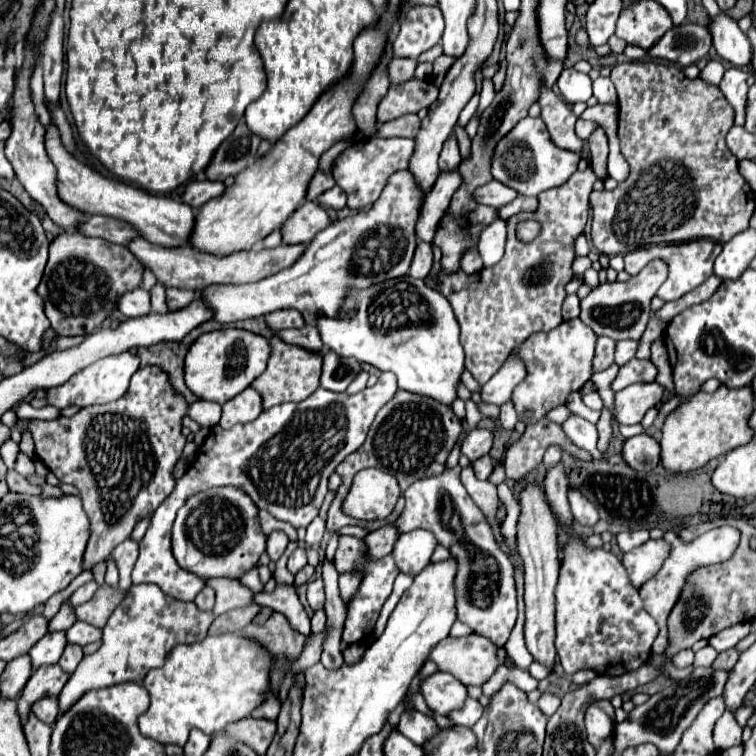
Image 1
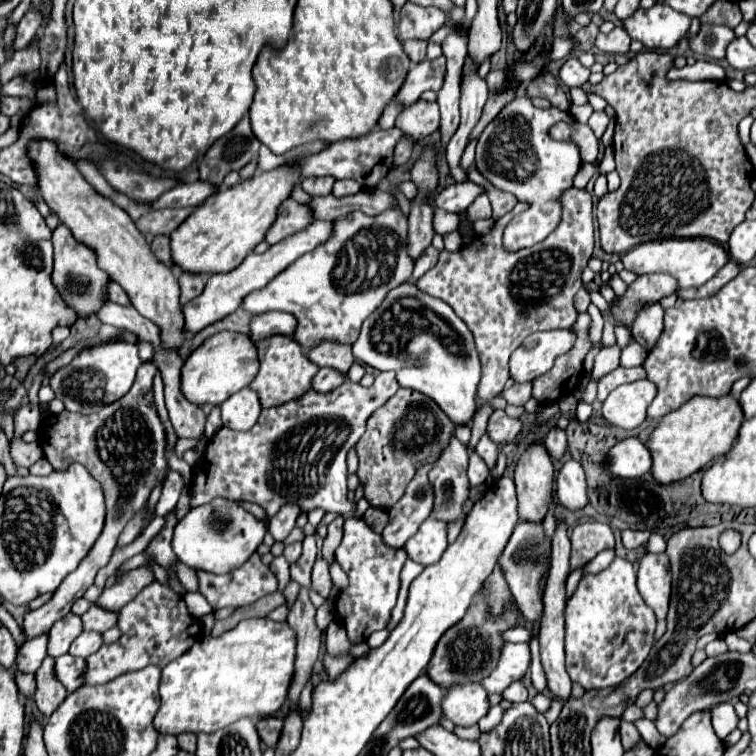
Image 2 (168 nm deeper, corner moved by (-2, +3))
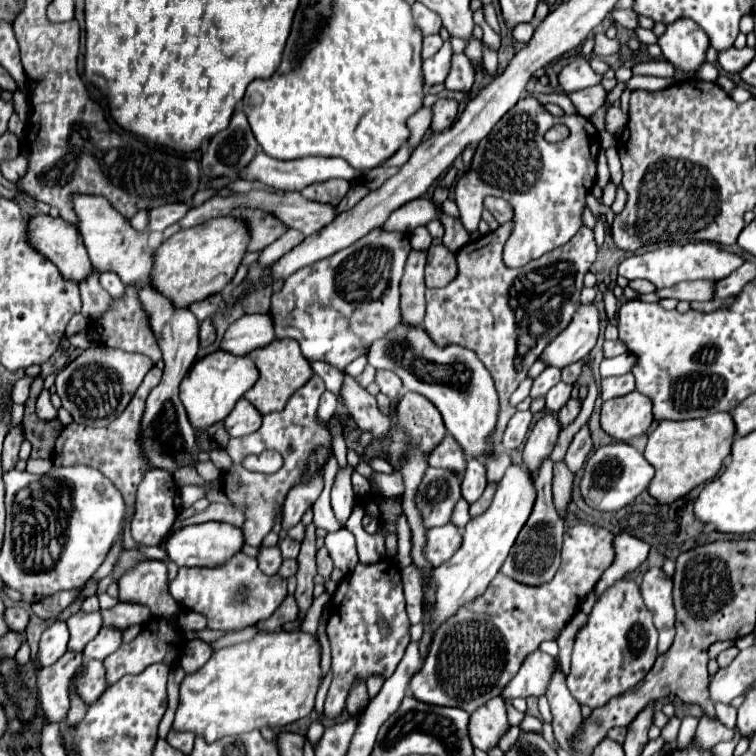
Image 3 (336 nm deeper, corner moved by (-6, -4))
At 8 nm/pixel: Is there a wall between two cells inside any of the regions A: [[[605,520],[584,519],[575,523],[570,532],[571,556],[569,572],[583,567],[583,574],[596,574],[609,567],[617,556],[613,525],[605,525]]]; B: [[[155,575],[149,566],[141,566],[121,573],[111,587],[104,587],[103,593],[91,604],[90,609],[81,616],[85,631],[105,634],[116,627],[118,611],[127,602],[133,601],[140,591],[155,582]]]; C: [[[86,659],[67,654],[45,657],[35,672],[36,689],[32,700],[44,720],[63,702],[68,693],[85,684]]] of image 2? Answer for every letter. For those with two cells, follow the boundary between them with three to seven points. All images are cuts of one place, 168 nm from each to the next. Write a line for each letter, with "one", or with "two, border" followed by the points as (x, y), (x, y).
A: two, border (613, 549), (607, 548), (599, 551), (584, 566)
B: two, border (95, 604), (106, 608), (117, 612)
C: two, border (56, 658), (53, 670), (55, 677), (68, 692)

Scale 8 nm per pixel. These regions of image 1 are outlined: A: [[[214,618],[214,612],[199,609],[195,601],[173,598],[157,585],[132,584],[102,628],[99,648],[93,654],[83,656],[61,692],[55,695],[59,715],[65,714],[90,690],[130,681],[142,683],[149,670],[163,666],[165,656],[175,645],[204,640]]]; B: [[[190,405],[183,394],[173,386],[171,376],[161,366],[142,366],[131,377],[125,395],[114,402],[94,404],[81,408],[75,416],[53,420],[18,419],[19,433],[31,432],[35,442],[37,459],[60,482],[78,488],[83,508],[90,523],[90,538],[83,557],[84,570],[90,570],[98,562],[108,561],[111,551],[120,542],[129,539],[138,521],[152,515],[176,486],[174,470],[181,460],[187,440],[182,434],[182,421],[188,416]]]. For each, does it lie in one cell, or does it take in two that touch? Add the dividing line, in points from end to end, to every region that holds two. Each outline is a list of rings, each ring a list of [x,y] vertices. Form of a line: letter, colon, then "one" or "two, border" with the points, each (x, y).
A: one
B: one

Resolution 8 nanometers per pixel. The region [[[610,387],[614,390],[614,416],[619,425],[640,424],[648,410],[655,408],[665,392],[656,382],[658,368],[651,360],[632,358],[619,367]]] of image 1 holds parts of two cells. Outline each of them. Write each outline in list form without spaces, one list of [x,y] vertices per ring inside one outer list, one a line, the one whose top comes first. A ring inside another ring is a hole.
[[[632,358],[627,364],[619,367],[619,374],[613,380],[610,387],[614,392],[641,382],[654,382],[658,376],[658,368],[651,360]]]
[[[654,381],[636,383],[615,392],[614,416],[618,424],[640,424],[645,413],[661,402],[665,389]]]

